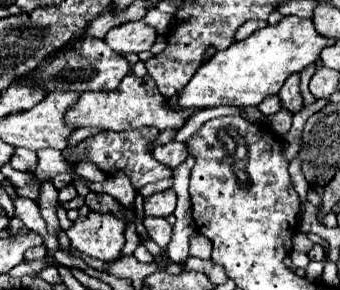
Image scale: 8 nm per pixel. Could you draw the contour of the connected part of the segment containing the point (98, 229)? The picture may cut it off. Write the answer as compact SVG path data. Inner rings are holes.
M91 212L85 218L77 218L67 230L71 246L97 260L117 262L121 258L121 246L125 244L125 220L113 216L101 216Z

